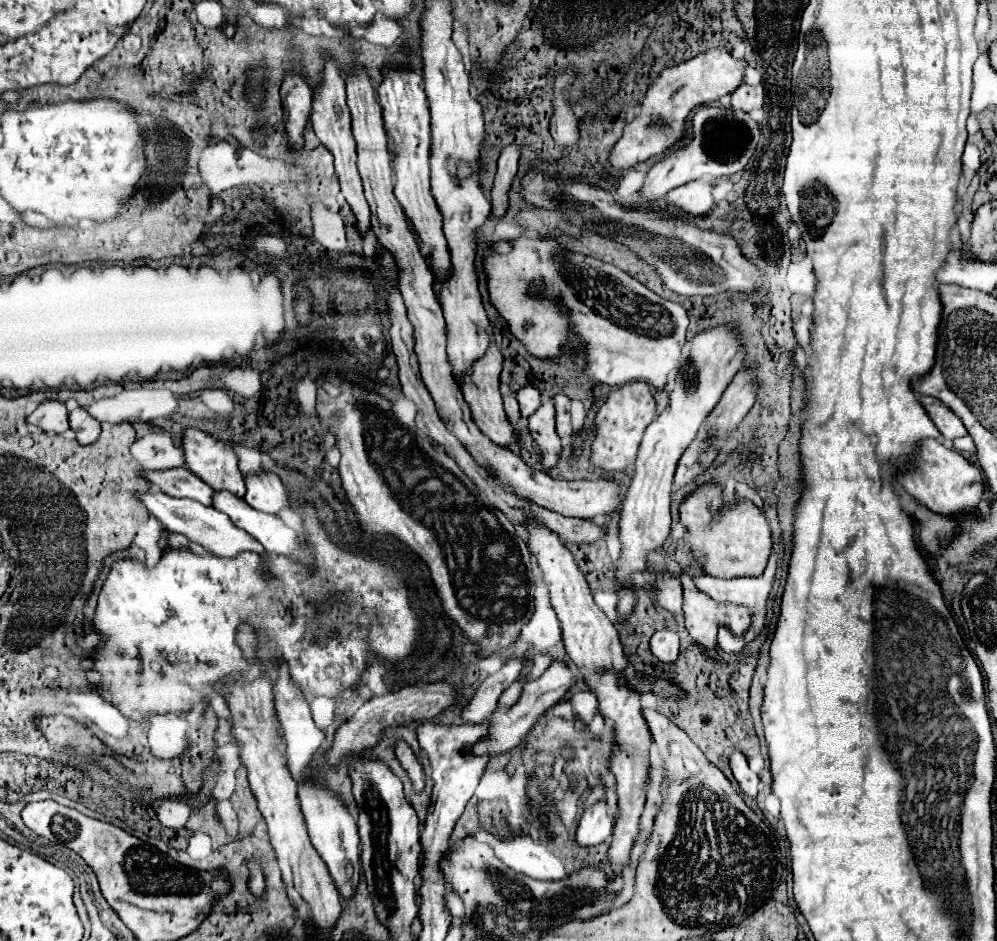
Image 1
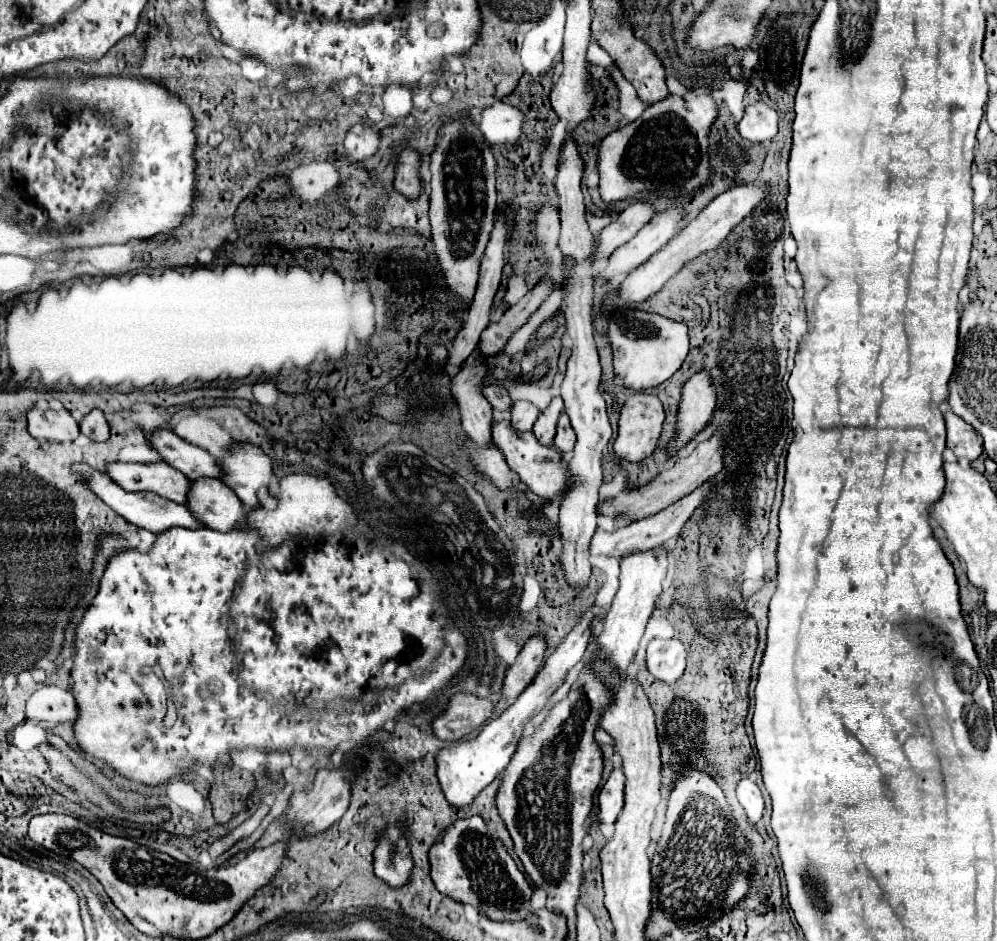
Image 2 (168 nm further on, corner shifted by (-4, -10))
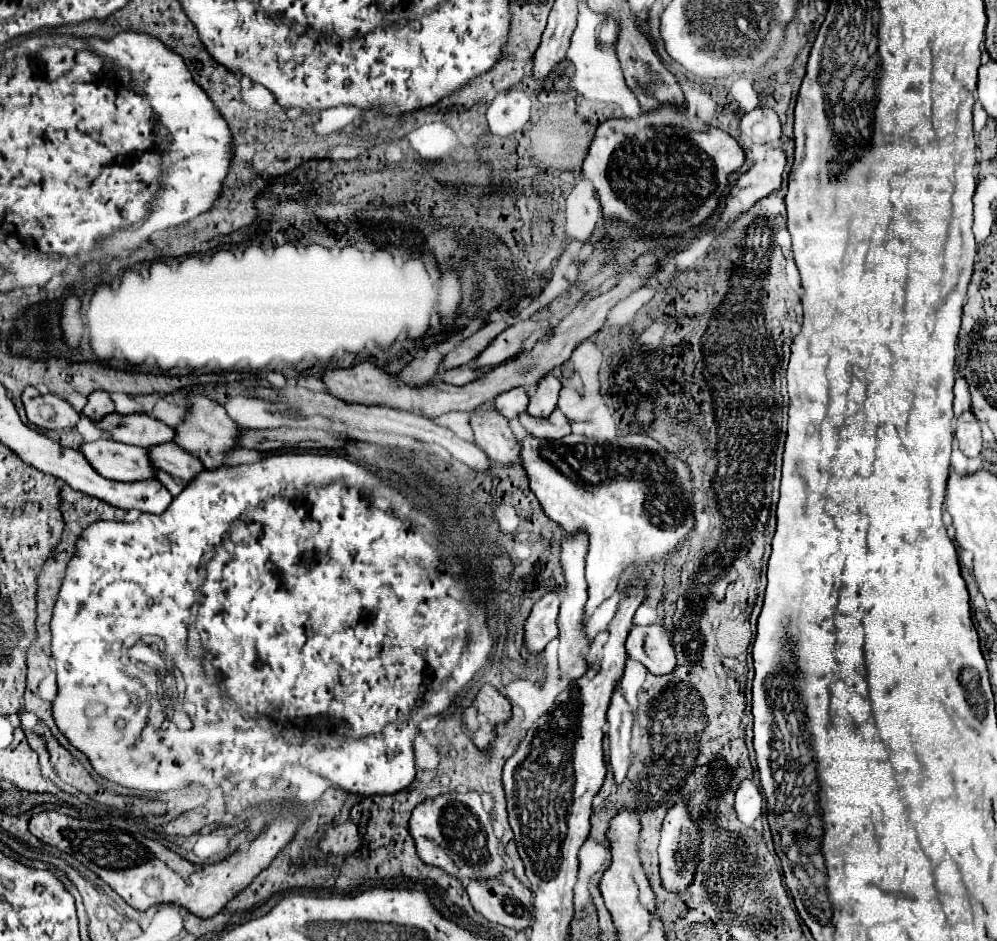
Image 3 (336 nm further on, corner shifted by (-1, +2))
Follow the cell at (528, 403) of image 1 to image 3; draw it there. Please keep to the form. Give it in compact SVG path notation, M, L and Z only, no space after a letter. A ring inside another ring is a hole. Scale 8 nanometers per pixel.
M513 388L509 392L503 392L495 400L495 408L509 420L527 412L527 406L529 406L529 394L525 388Z

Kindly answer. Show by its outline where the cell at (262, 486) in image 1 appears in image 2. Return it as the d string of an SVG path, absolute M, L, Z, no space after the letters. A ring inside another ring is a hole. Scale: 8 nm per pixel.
M250 442L236 444L240 444L240 448L236 448L232 456L220 460L220 468L224 468L224 476L228 476L226 486L234 490L240 502L246 508L256 508L260 506L256 498L258 488L268 486L274 478L272 458L266 456L260 446L254 446Z

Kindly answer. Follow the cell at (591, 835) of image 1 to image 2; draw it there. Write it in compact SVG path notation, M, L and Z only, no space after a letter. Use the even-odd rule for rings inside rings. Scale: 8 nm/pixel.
M614 768L606 784L598 794L598 818L600 822L614 824L620 810L624 806L624 772L622 768Z

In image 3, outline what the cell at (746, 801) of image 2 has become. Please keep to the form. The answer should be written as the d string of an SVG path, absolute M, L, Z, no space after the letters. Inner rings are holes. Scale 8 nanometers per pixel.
M751 778L741 780L735 792L735 810L745 826L751 826L763 810L763 796Z

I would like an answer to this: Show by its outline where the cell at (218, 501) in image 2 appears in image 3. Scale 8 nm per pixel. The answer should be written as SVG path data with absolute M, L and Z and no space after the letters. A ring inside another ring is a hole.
M175 442L161 444L161 448L149 448L149 456L153 456L153 464L157 464L157 480L171 492L171 496L185 490L185 486L205 470L197 456L189 454Z

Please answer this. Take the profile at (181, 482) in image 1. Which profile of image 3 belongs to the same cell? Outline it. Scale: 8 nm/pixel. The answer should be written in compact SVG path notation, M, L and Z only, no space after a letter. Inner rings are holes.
M97 440L81 446L89 464L105 478L117 482L155 480L155 466L145 448L121 444L115 440Z

